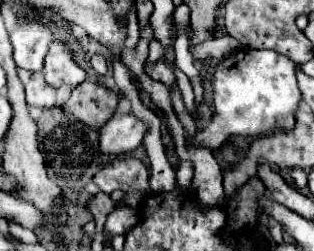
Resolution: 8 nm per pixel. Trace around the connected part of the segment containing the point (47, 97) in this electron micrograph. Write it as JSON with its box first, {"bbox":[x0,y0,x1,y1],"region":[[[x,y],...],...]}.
{"bbox":[19,69,55,109],"region":[[[19,69],[19,79],[25,85],[29,107],[39,107],[39,109],[55,107],[55,89],[45,85],[43,73],[39,73],[39,71],[29,73],[25,69]]]}

